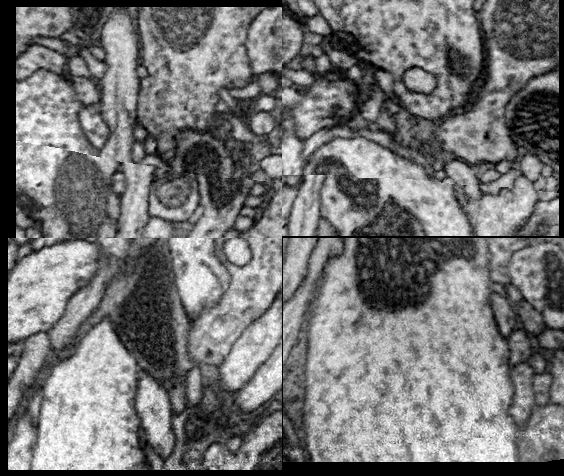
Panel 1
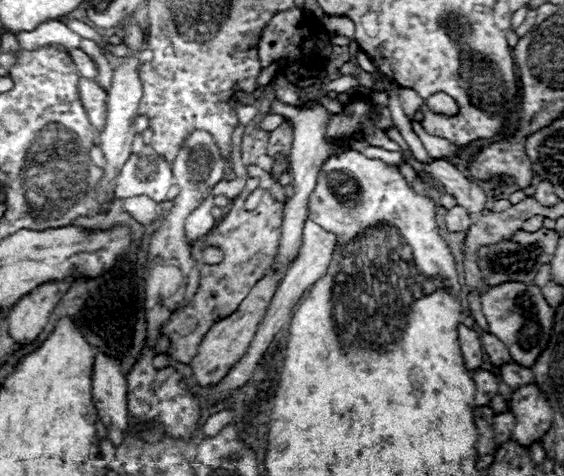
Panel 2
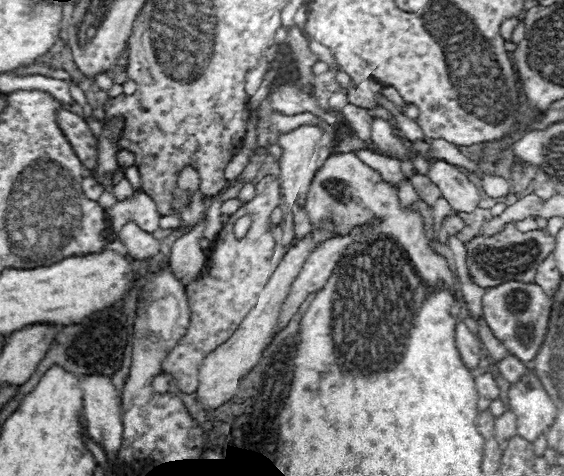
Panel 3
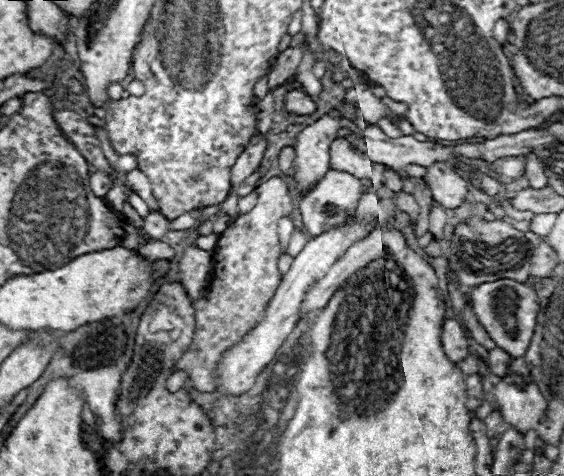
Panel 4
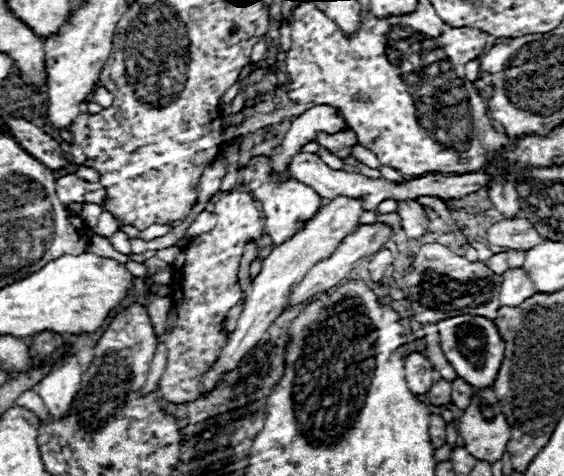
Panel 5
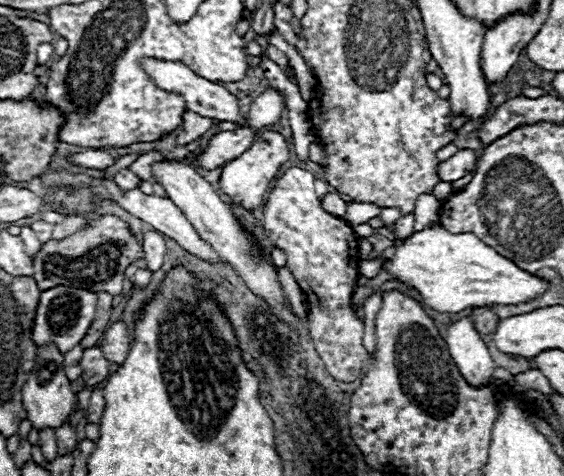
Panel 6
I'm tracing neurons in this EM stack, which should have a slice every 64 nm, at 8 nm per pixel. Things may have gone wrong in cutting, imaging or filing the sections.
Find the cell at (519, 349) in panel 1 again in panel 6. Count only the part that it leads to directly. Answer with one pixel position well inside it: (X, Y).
(96, 404)

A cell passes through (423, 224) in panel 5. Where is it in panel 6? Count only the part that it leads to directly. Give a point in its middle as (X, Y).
(125, 180)

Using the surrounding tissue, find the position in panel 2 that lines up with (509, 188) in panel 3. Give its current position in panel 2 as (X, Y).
(511, 187)

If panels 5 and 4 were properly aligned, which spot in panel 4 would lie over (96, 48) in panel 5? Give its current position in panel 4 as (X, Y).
(130, 37)

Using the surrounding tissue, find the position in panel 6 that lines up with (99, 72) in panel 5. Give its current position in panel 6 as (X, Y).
(433, 50)

